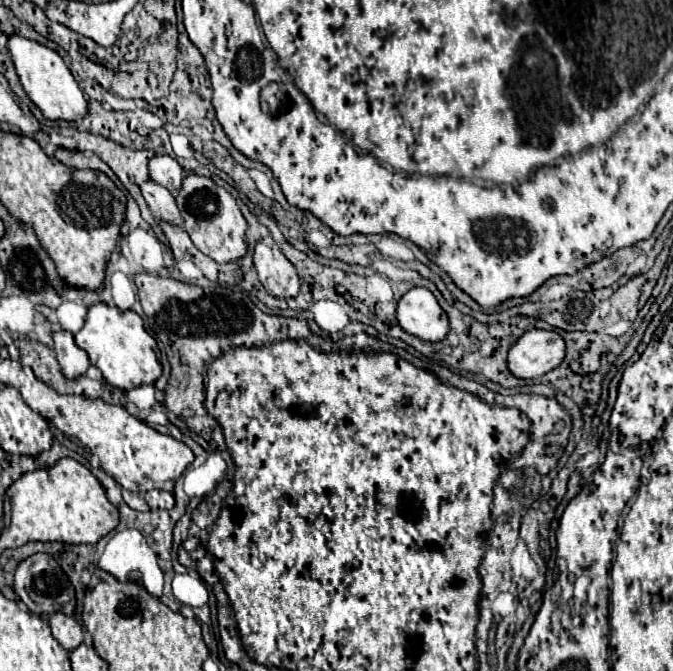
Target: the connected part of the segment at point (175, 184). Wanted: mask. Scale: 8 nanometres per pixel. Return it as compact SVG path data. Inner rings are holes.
M155 155L149 159L149 177L163 185L165 189L169 189L171 193L181 189L181 181L183 181L183 169L181 165L169 157L169 155Z

